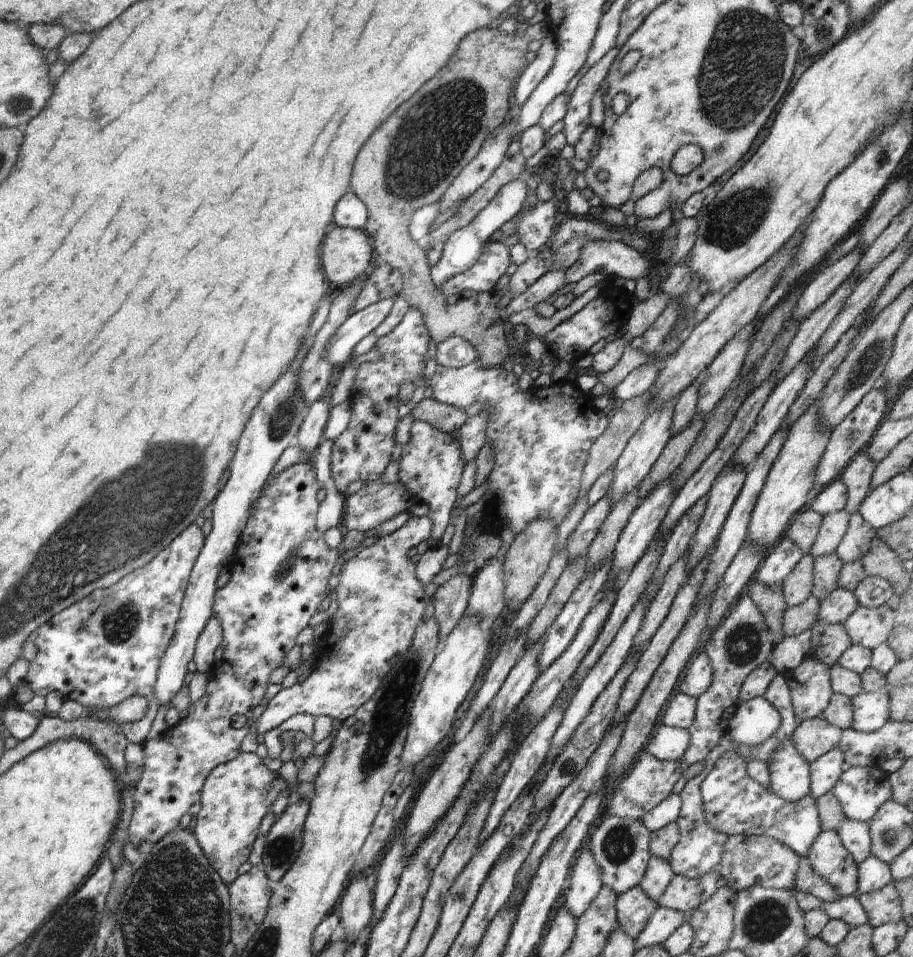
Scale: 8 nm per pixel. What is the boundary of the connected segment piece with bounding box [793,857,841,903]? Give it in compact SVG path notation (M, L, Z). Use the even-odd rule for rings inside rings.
M802 857L800 860L800 869L796 874L793 887L801 892L810 894L823 902L832 903L841 898L831 884L825 882L824 878L821 878L812 869L812 866L810 866L810 862L806 857Z

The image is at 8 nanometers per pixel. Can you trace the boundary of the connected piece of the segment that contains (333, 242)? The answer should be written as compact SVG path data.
M334 228L322 244L322 269L331 287L346 286L369 273L374 260L371 240L364 230Z

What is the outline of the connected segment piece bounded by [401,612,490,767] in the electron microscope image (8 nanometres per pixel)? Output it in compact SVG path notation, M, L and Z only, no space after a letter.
M466 612L456 628L442 642L409 716L407 738L401 755L404 766L416 767L416 764L424 760L430 751L448 736L456 711L468 696L474 682L477 682L476 678L482 670L490 642L490 632L483 632L479 622L477 617Z

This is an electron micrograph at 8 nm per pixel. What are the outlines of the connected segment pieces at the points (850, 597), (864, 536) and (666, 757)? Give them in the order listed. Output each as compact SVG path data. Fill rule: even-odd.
M838 586L821 601L819 619L829 624L843 624L859 606L852 591Z
M858 512L854 513L850 518L848 531L834 555L843 564L861 561L868 553L876 534L876 529L872 528Z
M662 725L644 750L660 761L682 761L690 740L687 729Z

